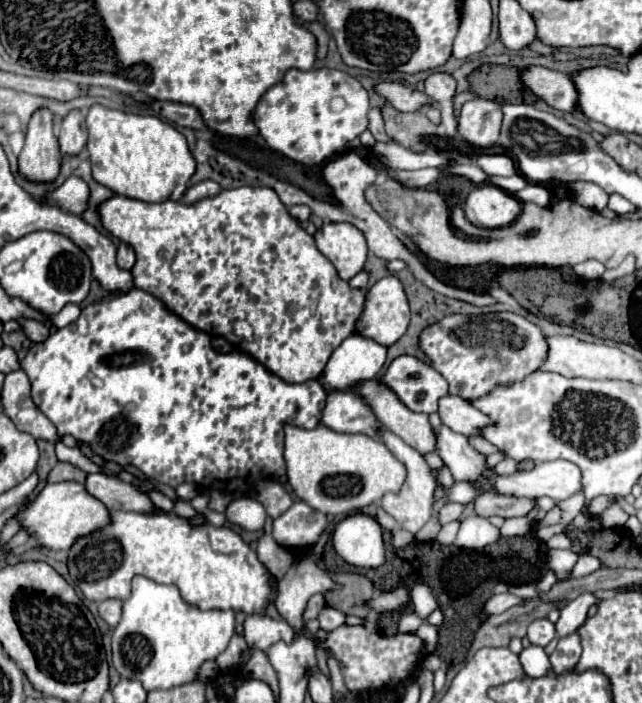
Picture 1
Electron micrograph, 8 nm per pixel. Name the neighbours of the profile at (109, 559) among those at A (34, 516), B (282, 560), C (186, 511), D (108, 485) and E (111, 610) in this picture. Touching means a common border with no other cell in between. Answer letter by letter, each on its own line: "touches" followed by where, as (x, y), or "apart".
A: touches (92, 532)
B: touches (262, 563)
C: touches (180, 516)
D: touches (136, 512)
E: touches (110, 599)

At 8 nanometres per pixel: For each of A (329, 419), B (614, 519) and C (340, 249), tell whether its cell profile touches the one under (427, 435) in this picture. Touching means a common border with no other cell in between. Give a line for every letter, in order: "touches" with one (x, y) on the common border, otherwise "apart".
A: touches (370, 407)
B: apart
C: apart

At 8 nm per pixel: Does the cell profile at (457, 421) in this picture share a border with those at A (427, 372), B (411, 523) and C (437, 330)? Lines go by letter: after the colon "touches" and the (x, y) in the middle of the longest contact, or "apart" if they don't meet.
A: touches (439, 400)
B: apart
C: touches (460, 396)

